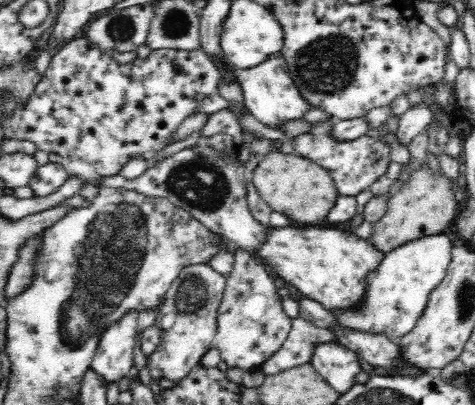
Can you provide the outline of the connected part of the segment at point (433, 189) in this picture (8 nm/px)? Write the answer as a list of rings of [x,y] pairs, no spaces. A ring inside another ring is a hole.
[[[425,165],[423,169],[417,169],[407,181],[407,185],[403,185],[403,189],[391,197],[385,216],[369,224],[367,241],[375,249],[386,254],[405,243],[447,233],[459,213],[451,182],[454,181],[447,178],[443,172],[440,176],[435,174],[429,165]]]

